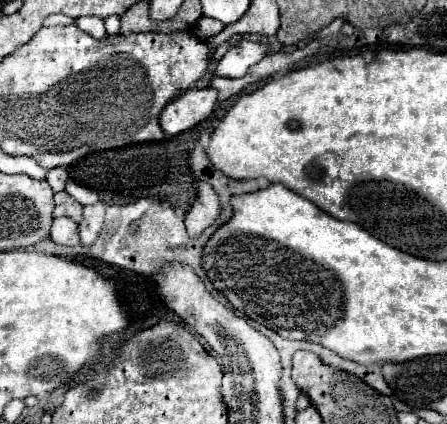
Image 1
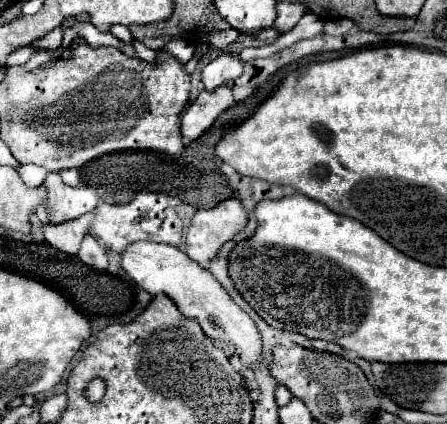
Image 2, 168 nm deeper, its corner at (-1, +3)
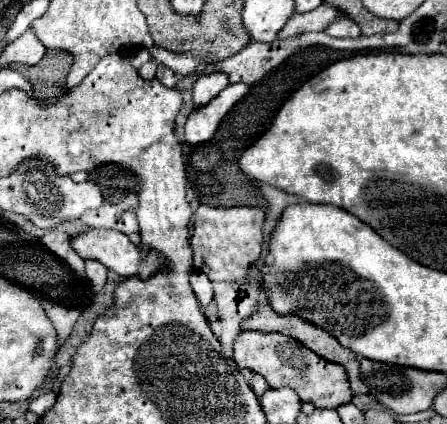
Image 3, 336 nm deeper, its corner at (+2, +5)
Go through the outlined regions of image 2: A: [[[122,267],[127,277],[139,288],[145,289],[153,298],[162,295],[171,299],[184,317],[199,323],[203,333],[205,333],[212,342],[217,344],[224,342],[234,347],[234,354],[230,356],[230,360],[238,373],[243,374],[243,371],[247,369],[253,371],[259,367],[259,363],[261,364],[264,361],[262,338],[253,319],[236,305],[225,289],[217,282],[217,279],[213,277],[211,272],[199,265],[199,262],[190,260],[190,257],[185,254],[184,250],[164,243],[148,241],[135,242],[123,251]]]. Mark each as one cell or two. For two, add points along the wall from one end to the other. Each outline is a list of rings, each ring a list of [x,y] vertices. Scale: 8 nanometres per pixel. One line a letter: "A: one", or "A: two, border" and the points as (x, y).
A: one

